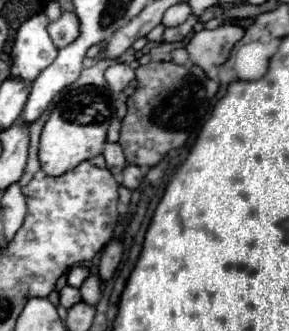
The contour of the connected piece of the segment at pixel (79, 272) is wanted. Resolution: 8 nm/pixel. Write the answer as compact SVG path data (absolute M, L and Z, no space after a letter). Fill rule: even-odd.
M71 267L69 269L69 275L67 275L67 283L71 285L71 287L81 287L83 285L83 281L89 277L89 269L87 267Z

